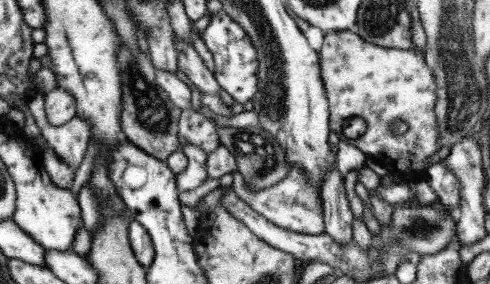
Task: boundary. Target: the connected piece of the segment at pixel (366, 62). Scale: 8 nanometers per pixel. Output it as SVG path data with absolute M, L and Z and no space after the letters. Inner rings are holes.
M353 28L337 32L325 32L319 52L319 74L328 101L328 128L340 141L354 146L358 151L384 167L388 174L400 177L400 182L422 178L428 167L428 158L438 151L438 123L434 116L436 95L433 75L424 61L422 51L415 47L408 49L386 49L364 41ZM350 117L359 117L365 124L364 133L357 139L342 135L342 123ZM396 120L404 122L408 129L400 135L392 135L390 126Z

